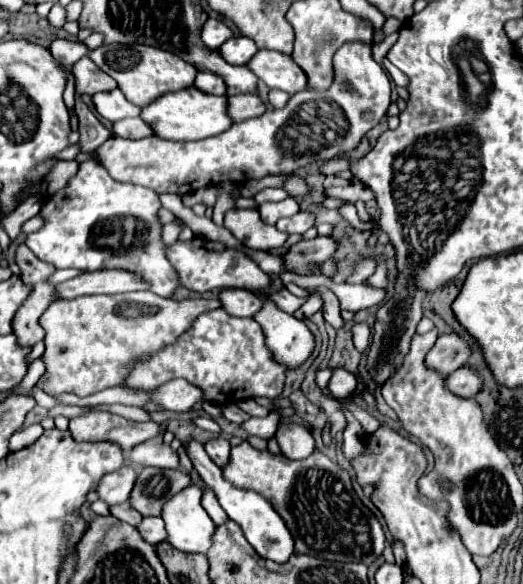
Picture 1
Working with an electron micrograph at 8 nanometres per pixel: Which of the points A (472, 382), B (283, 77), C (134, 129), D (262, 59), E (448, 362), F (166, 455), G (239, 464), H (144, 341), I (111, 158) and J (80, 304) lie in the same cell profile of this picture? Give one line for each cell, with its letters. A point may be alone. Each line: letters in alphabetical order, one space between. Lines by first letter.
A
B D
C
E
F
G
H J
I

